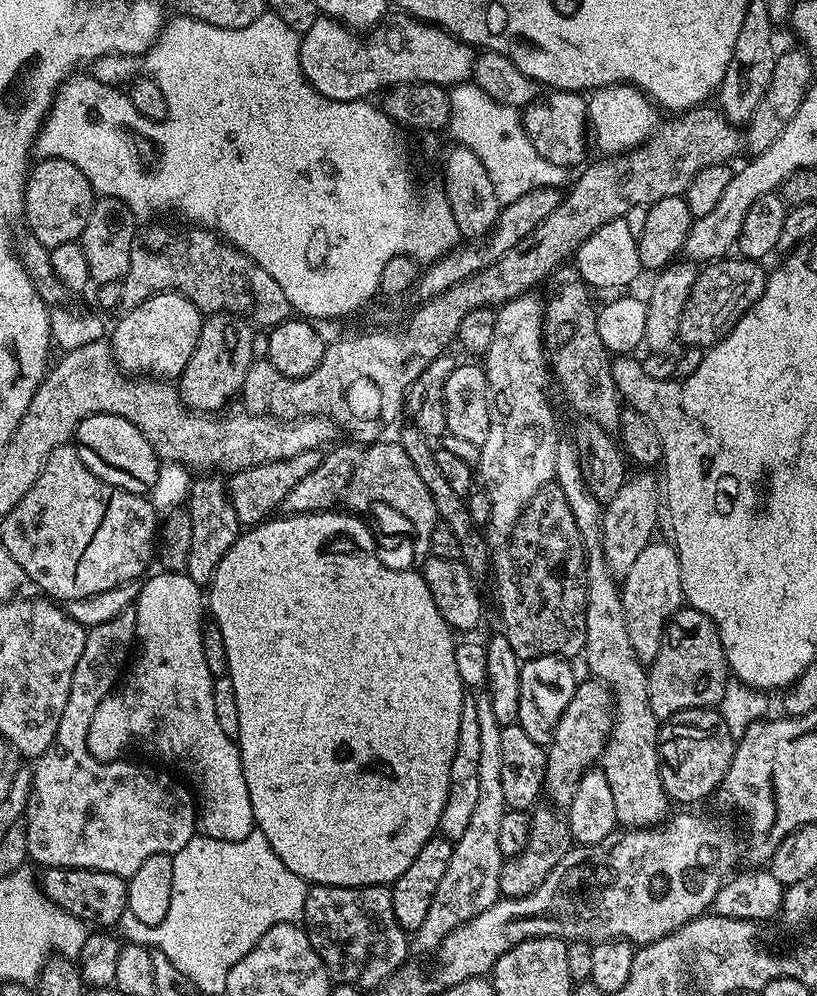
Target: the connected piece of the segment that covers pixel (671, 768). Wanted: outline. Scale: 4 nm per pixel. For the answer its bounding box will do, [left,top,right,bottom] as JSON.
[658,708,736,806]

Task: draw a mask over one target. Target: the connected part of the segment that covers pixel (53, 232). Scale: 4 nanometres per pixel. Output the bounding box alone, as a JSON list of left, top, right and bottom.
[24,158,94,246]

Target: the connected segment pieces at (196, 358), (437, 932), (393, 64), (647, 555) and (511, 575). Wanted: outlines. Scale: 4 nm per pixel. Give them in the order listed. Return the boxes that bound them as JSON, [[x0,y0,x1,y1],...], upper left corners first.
[[178,312,256,414],[415,690,509,953],[300,14,477,102],[620,543,684,662],[496,482,586,660]]

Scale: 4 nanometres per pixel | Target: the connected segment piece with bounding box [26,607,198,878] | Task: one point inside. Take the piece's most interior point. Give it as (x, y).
(83, 812)

